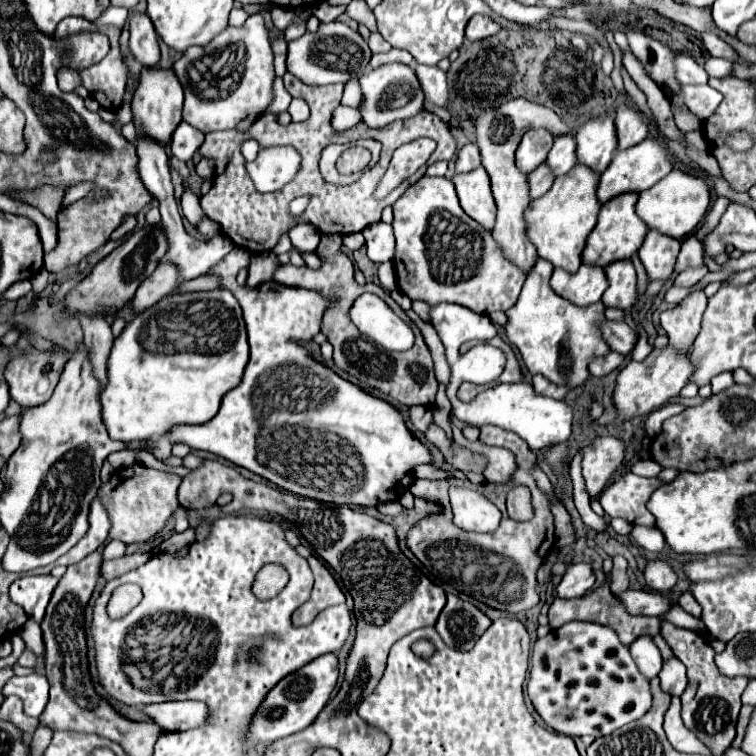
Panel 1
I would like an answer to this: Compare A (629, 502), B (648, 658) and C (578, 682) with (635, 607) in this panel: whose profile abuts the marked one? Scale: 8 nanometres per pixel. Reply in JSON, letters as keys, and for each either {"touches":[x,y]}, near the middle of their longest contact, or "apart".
{"A":"apart","B":"apart","C":"apart"}

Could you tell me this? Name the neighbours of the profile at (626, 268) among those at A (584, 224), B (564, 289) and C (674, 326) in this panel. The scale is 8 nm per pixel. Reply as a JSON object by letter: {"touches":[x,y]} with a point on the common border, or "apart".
{"A":"apart","B":{"touches":[607,283]},"C":"apart"}

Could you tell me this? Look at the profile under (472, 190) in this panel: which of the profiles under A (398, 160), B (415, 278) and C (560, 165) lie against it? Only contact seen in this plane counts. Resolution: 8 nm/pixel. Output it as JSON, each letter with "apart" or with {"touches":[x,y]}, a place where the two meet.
{"A":"apart","B":{"touches":[465,211]},"C":"apart"}

